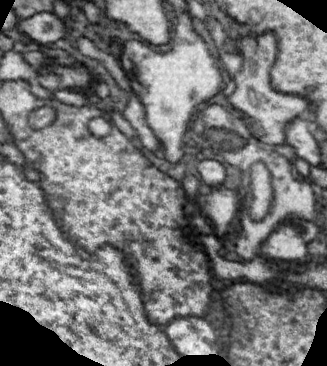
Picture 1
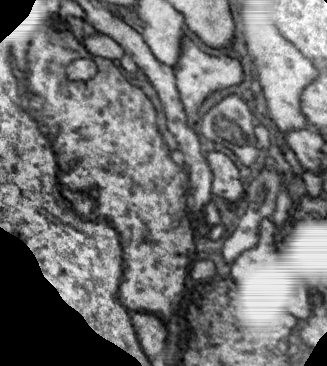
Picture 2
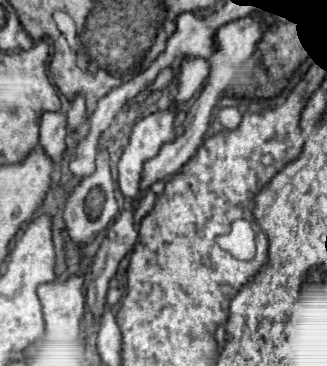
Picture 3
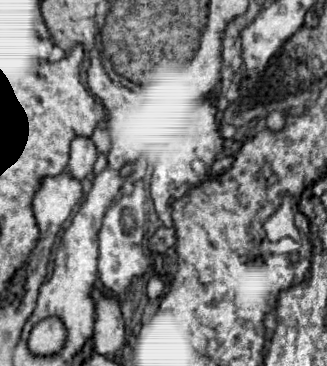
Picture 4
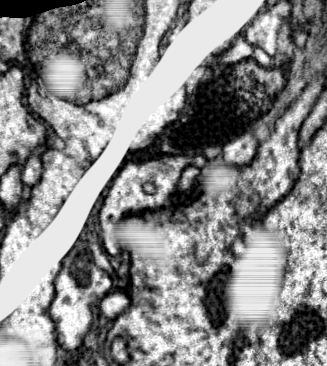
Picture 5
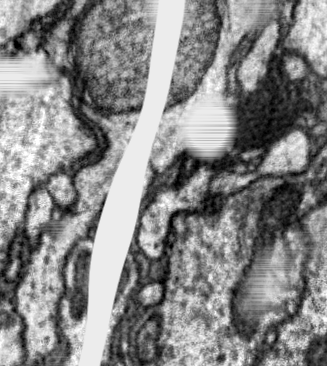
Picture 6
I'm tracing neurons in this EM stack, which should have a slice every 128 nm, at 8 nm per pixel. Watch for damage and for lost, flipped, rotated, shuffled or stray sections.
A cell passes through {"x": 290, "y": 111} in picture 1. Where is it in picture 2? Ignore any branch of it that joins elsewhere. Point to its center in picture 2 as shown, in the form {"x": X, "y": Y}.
{"x": 284, "y": 71}

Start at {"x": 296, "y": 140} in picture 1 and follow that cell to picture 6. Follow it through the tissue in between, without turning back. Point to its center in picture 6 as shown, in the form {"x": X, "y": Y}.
{"x": 41, "y": 206}

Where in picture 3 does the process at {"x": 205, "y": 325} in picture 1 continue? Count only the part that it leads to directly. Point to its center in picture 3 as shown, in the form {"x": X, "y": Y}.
{"x": 319, "y": 101}

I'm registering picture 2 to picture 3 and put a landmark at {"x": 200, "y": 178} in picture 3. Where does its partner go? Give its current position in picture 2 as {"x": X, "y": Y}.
{"x": 166, "y": 207}

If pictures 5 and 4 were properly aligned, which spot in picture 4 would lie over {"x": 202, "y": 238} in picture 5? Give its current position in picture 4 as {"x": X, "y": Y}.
{"x": 242, "y": 214}

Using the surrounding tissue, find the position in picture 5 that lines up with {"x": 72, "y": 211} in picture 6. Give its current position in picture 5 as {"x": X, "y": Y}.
{"x": 42, "y": 211}

